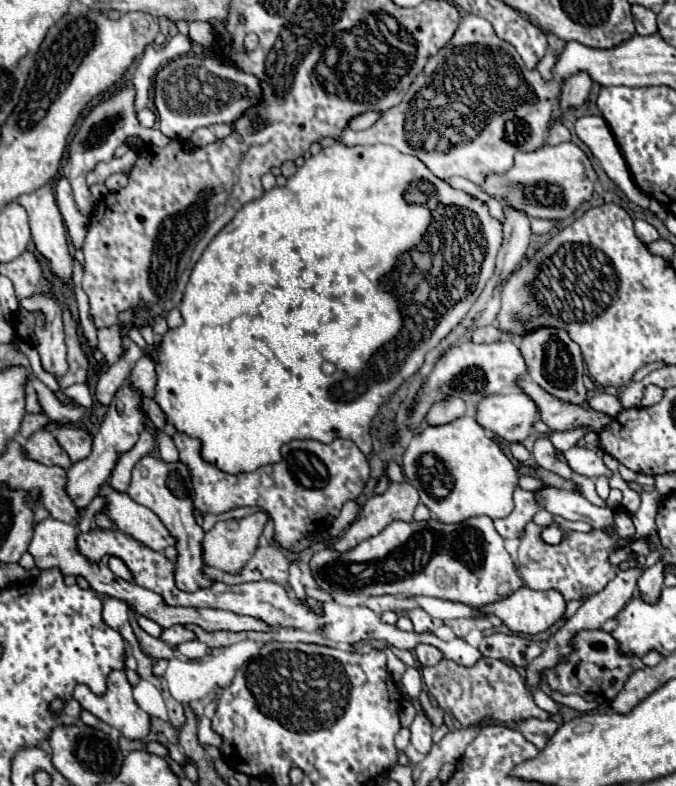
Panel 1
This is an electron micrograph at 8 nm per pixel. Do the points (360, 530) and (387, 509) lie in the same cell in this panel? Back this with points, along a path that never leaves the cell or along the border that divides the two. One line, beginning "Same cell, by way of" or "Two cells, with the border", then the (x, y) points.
Same cell, by way of (373, 518)

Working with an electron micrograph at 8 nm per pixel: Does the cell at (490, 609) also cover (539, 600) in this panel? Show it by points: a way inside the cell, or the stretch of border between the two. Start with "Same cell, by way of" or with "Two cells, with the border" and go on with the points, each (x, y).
Same cell, by way of (518, 597)

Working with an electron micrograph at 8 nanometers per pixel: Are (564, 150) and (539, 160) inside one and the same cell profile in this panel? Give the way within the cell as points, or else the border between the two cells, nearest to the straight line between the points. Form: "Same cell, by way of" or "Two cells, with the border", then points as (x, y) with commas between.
Same cell, by way of (554, 160)

